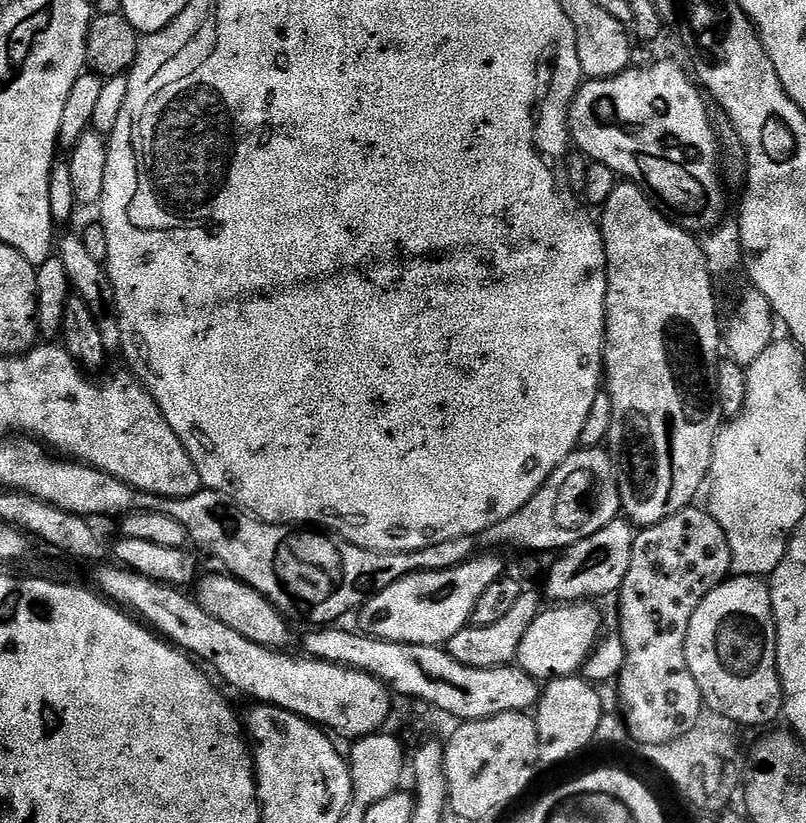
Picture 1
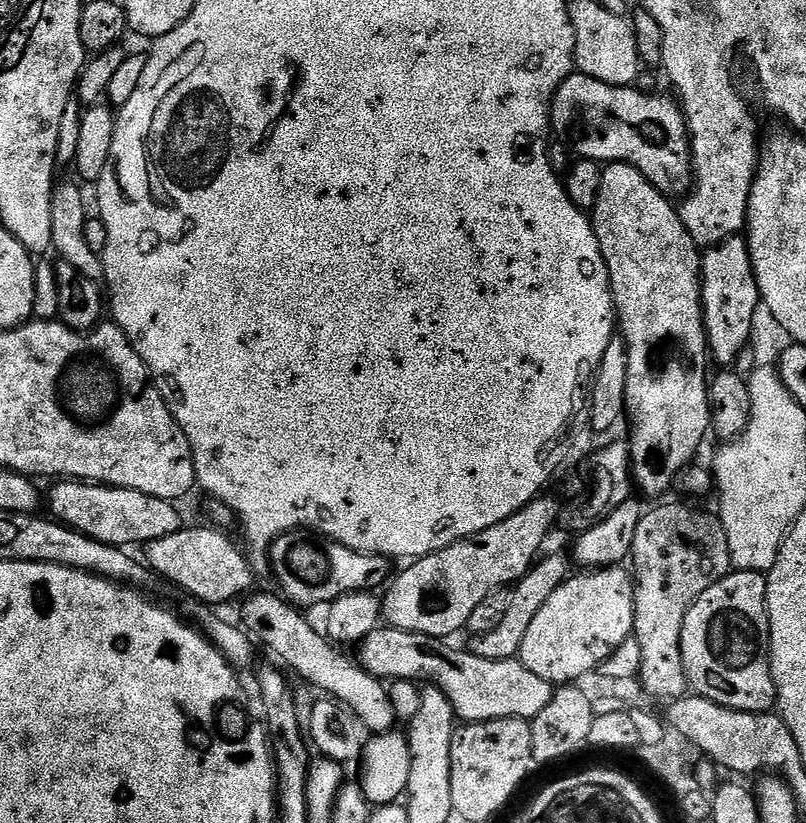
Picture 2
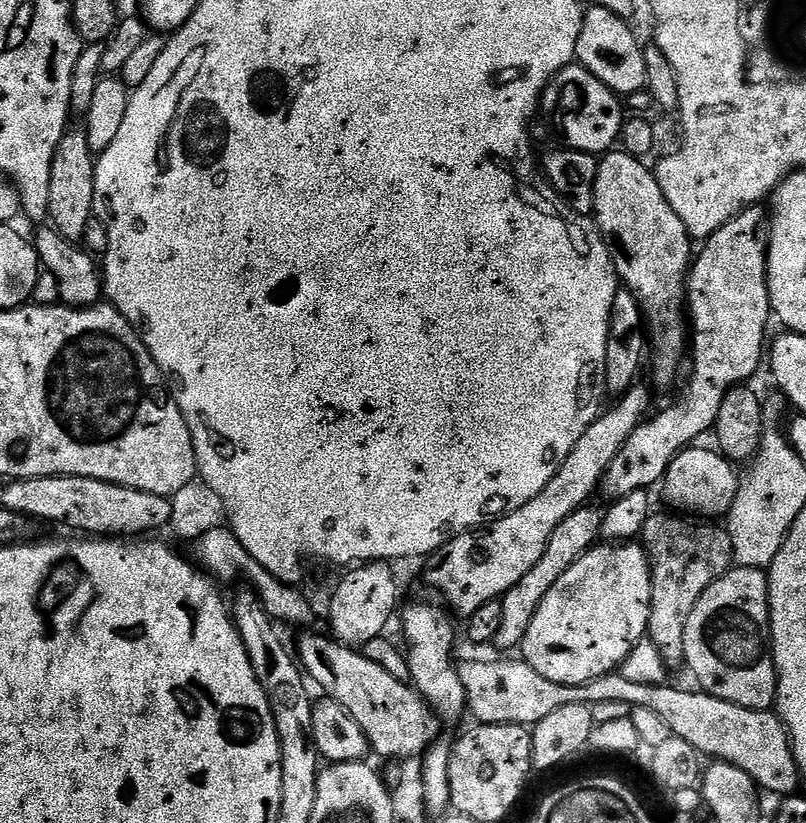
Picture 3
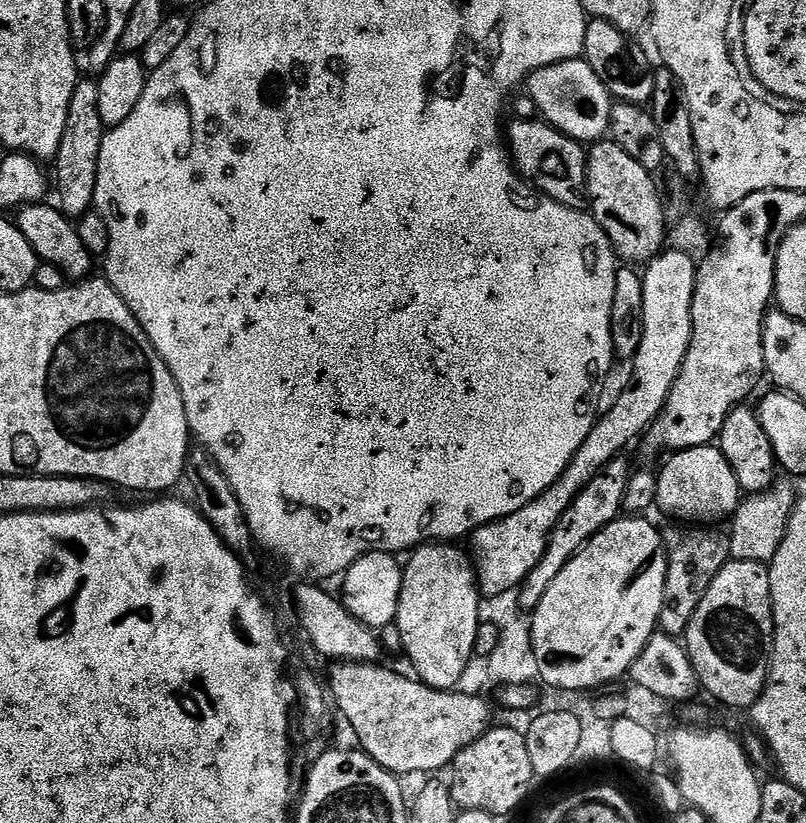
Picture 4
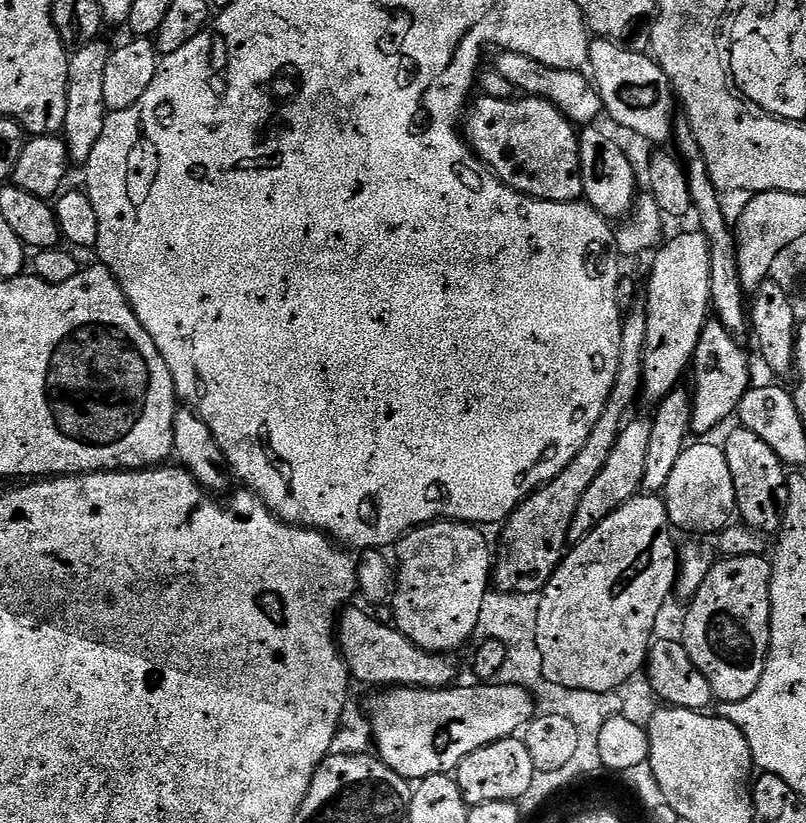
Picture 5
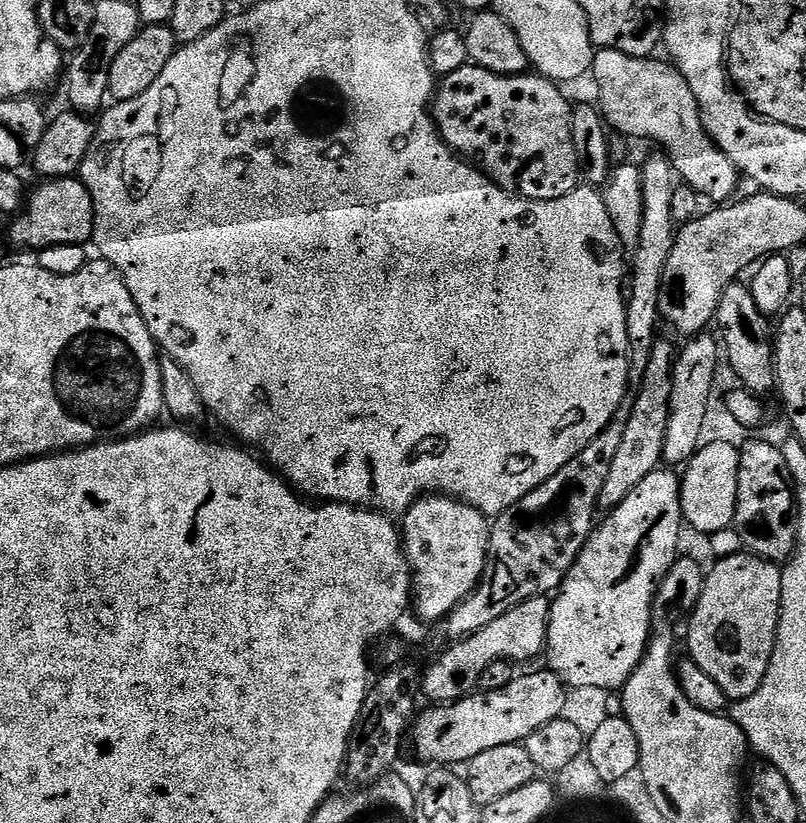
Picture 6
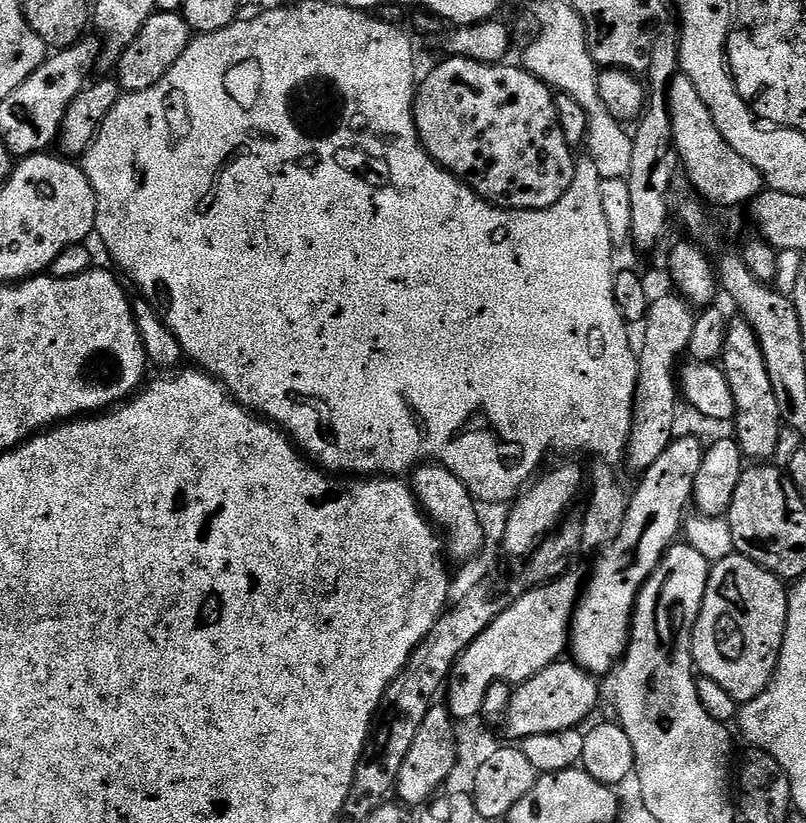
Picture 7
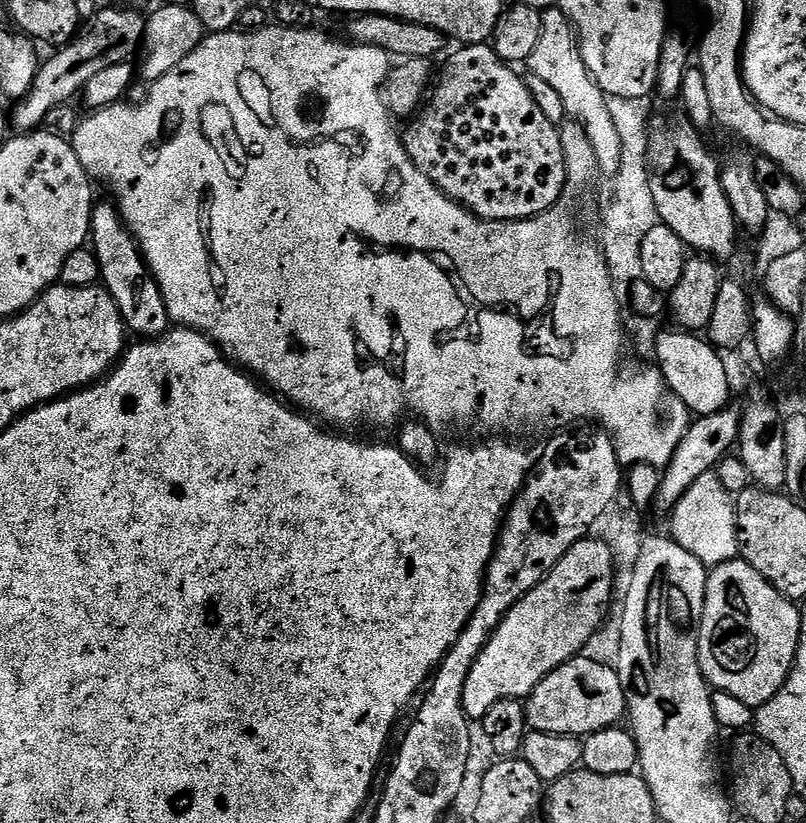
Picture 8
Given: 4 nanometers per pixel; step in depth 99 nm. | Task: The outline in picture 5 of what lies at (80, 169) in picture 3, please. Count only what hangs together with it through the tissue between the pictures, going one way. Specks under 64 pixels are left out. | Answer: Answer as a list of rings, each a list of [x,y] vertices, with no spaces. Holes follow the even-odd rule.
[[[104,38],[91,40],[89,44],[81,44],[71,53],[68,62],[68,81],[66,82],[66,118],[62,129],[62,139],[68,147],[68,158],[73,165],[83,166],[90,158],[98,137],[102,134],[102,126],[106,126],[109,111],[104,97],[104,75],[106,62],[113,49]]]

